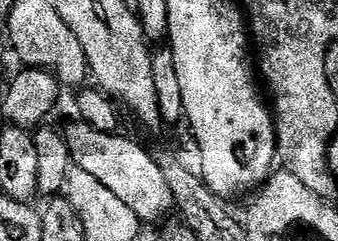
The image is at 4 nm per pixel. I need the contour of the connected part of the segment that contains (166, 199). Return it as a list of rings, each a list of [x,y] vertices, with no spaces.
[[[74,121],[63,130],[72,165],[95,176],[112,195],[119,196],[141,224],[157,222],[165,217],[168,219],[169,212],[171,214],[174,209],[171,191],[167,188],[166,177],[159,170],[158,164],[155,164],[152,153],[148,149],[145,151],[139,143],[124,138],[121,132],[99,131],[85,121]]]

